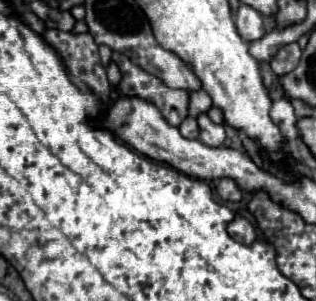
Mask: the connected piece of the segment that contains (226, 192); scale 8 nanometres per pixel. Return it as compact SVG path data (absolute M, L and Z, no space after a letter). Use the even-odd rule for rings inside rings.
M222 179L216 189L224 201L240 201L242 199L242 189L236 185L234 179Z

